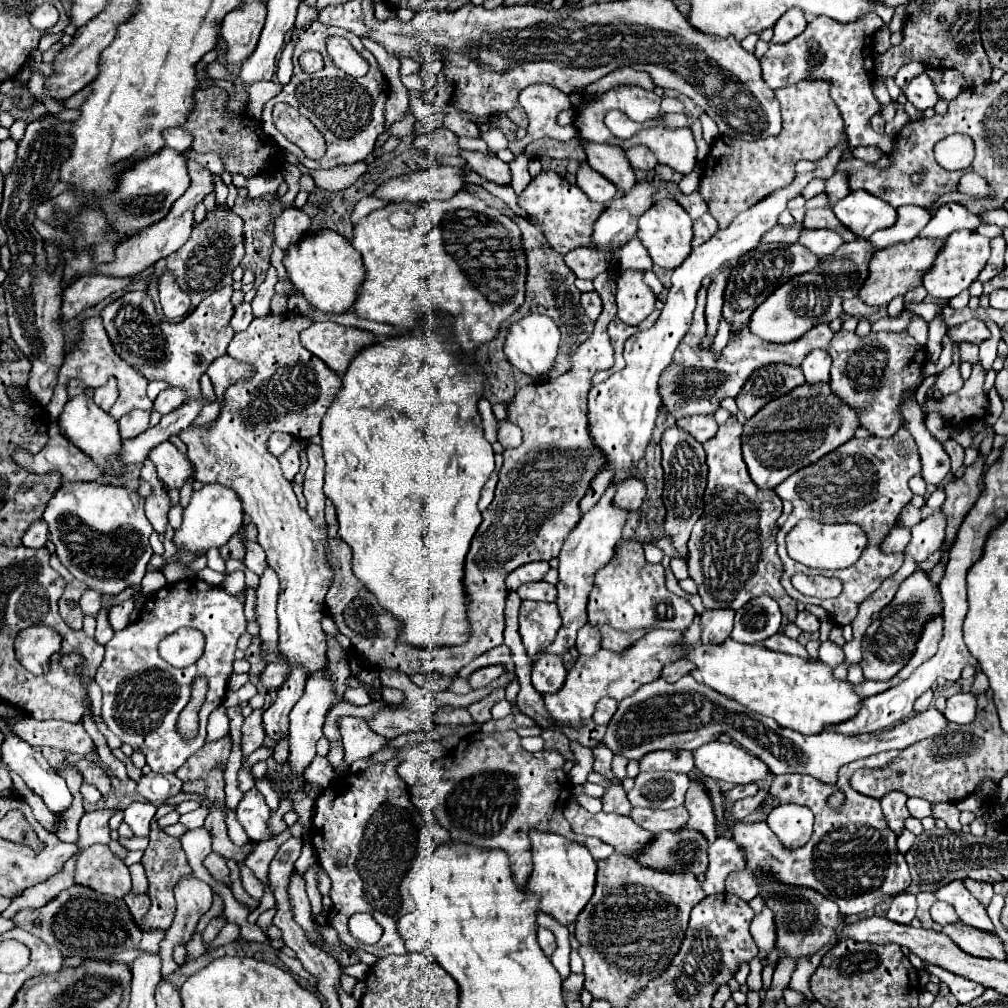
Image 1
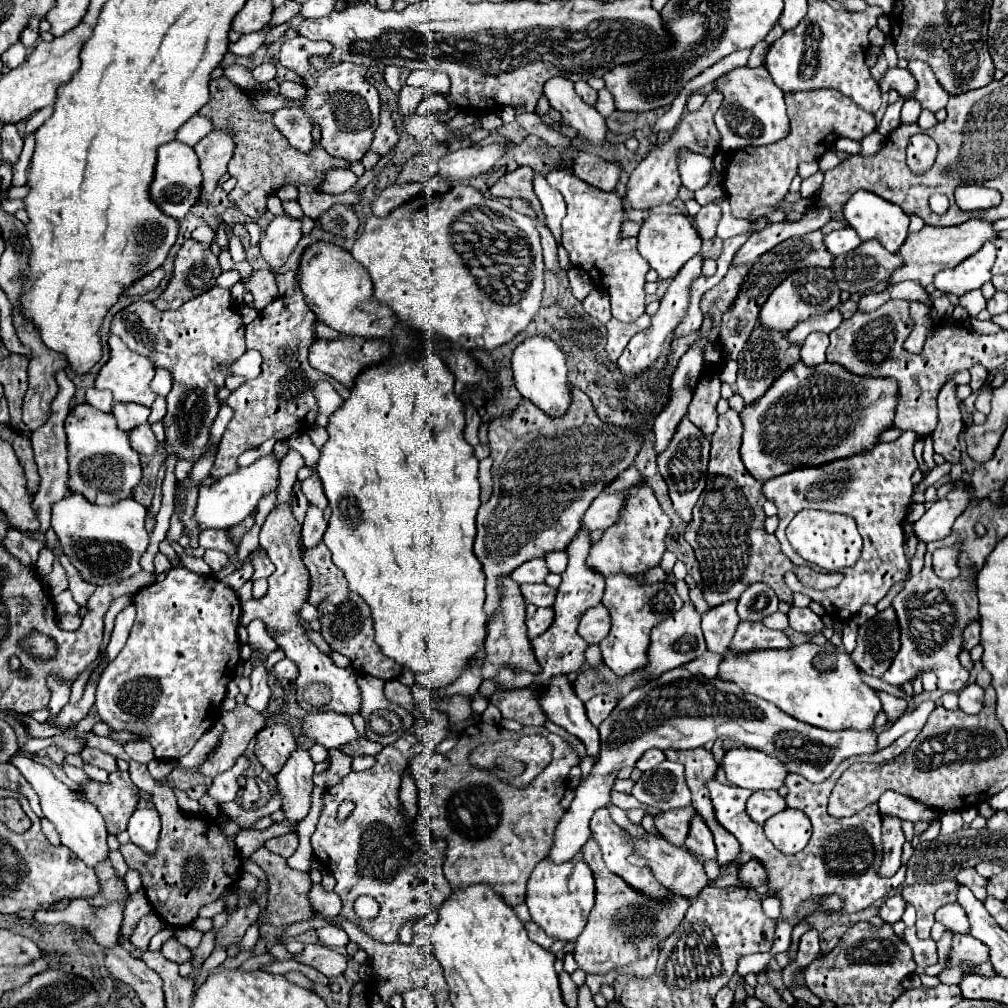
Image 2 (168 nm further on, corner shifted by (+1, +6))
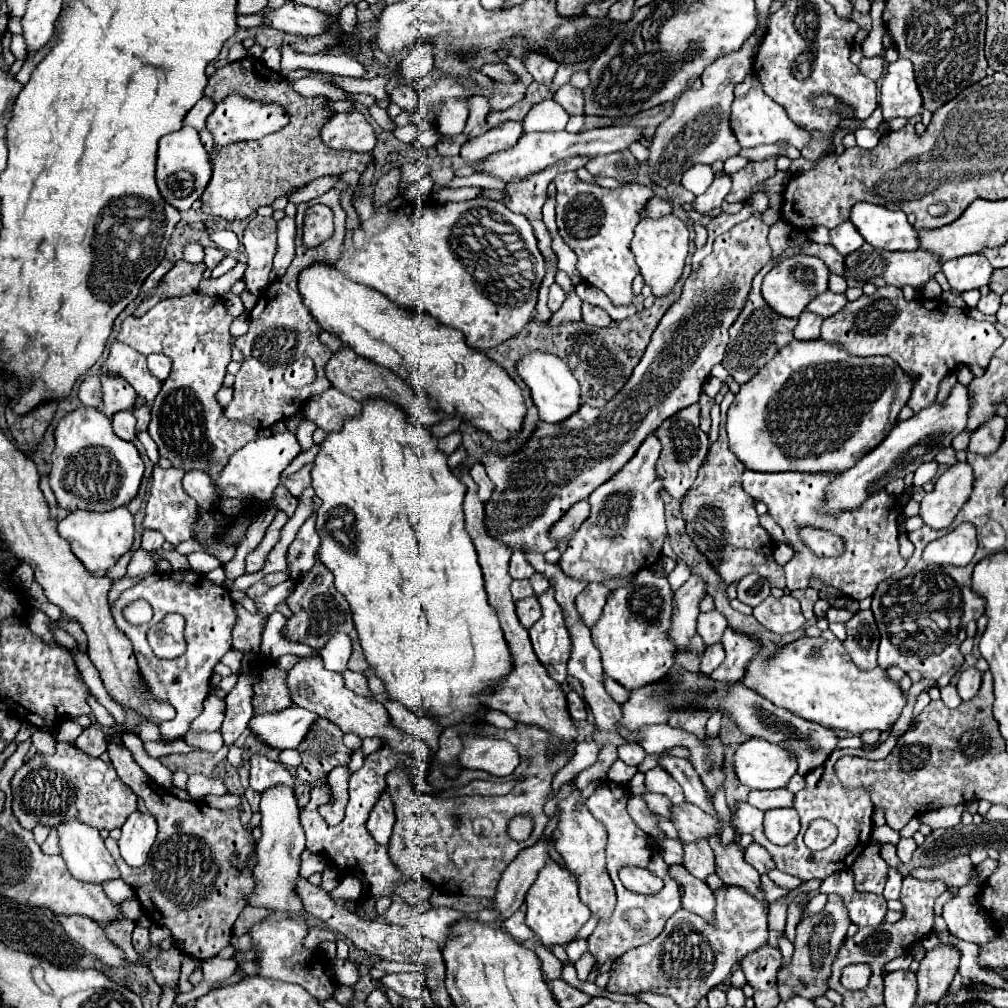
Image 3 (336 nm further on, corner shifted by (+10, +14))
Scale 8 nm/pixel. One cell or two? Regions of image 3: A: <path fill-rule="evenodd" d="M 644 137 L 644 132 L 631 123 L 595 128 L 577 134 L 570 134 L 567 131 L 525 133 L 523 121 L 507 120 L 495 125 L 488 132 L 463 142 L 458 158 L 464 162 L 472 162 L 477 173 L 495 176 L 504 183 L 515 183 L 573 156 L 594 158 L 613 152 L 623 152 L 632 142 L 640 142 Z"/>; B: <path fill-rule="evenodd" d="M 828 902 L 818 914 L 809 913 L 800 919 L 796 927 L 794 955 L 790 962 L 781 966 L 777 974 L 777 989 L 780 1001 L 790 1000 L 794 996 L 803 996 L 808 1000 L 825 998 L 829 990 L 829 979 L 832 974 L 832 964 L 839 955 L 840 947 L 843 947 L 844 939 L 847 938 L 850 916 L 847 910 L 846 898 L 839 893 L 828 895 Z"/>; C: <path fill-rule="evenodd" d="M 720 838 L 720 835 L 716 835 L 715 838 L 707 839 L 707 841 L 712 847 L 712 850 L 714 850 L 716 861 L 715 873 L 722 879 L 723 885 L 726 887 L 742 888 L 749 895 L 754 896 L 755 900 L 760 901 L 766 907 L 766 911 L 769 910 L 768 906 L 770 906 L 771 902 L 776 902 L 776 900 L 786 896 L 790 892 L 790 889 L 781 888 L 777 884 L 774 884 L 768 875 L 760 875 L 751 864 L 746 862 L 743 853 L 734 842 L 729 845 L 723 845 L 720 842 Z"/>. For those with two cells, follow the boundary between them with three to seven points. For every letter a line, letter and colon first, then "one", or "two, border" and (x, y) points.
A: two, border (524, 132), (514, 145), (493, 151), (474, 164)
B: one
C: two, border (761, 875), (760, 888), (769, 903)

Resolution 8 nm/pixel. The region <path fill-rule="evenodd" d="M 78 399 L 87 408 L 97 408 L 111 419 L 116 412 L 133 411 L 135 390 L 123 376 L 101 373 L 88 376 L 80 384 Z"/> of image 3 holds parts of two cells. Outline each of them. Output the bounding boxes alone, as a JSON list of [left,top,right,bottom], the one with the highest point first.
[[99,373,137,419],[78,376,102,408]]

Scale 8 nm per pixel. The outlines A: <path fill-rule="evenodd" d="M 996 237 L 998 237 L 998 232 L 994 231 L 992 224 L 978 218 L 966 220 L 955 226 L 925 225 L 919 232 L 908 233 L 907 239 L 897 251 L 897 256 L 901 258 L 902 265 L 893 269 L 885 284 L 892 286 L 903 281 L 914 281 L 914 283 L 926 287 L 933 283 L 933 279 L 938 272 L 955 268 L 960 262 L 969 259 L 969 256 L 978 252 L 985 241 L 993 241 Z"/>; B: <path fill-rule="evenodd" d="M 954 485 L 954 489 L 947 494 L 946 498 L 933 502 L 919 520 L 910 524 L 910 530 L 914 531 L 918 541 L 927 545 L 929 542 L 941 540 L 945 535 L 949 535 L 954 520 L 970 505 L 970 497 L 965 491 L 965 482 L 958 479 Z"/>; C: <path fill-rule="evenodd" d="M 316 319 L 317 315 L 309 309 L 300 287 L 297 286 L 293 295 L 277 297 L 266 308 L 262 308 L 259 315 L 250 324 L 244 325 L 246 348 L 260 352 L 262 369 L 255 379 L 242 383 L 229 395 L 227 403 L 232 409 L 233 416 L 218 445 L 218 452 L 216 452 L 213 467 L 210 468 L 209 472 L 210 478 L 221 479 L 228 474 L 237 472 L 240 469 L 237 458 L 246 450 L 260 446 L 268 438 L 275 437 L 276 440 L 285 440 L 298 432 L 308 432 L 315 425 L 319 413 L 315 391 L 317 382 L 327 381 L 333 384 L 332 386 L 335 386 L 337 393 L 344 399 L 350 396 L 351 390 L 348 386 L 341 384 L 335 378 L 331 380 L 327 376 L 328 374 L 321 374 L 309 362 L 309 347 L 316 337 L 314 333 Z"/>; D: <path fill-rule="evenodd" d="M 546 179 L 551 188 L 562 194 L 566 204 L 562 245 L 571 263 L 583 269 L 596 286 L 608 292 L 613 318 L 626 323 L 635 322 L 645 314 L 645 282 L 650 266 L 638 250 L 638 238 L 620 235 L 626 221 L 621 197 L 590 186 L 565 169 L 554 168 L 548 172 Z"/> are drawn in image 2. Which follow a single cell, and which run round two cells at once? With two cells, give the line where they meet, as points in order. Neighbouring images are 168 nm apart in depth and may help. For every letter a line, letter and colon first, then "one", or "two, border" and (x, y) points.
A: one
B: one
C: one
D: one

